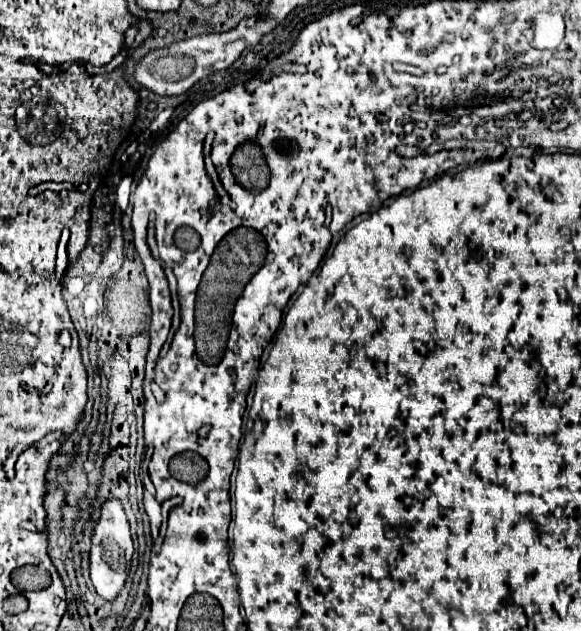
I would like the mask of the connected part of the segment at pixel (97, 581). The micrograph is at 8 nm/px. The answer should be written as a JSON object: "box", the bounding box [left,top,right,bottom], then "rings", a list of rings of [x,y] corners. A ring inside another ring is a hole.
{"box":[91,500,133,600],"rings":[[[109,500],[101,506],[101,518],[95,526],[93,546],[91,546],[91,582],[99,596],[105,600],[115,600],[125,586],[131,572],[131,556],[133,556],[133,540],[129,534],[127,516],[119,504],[119,500]]]}

